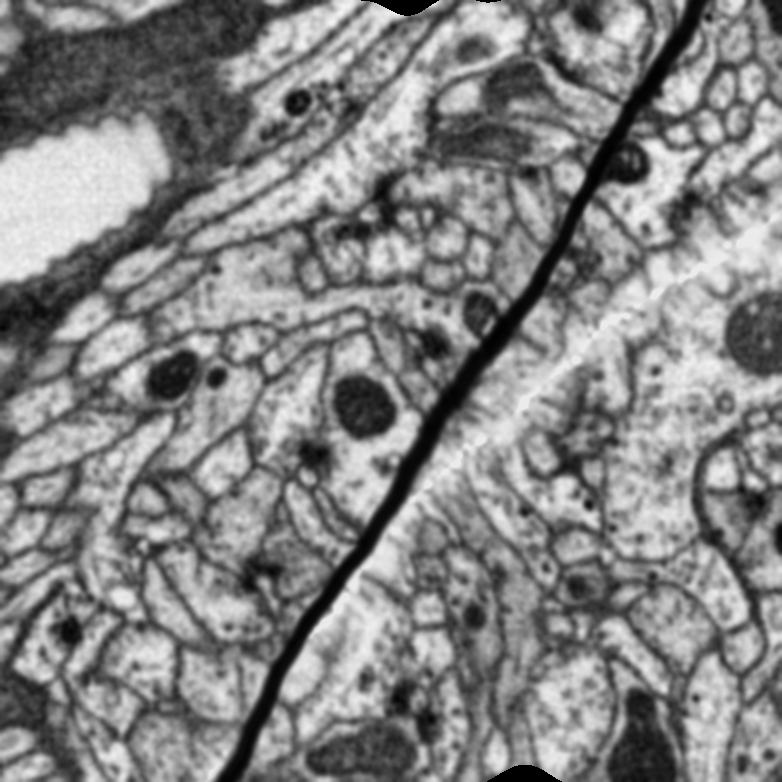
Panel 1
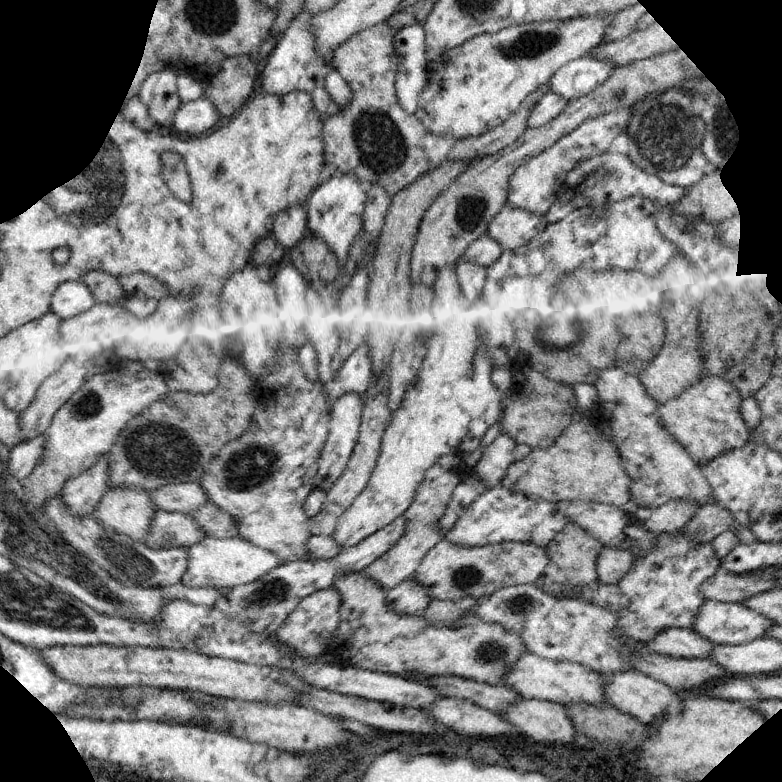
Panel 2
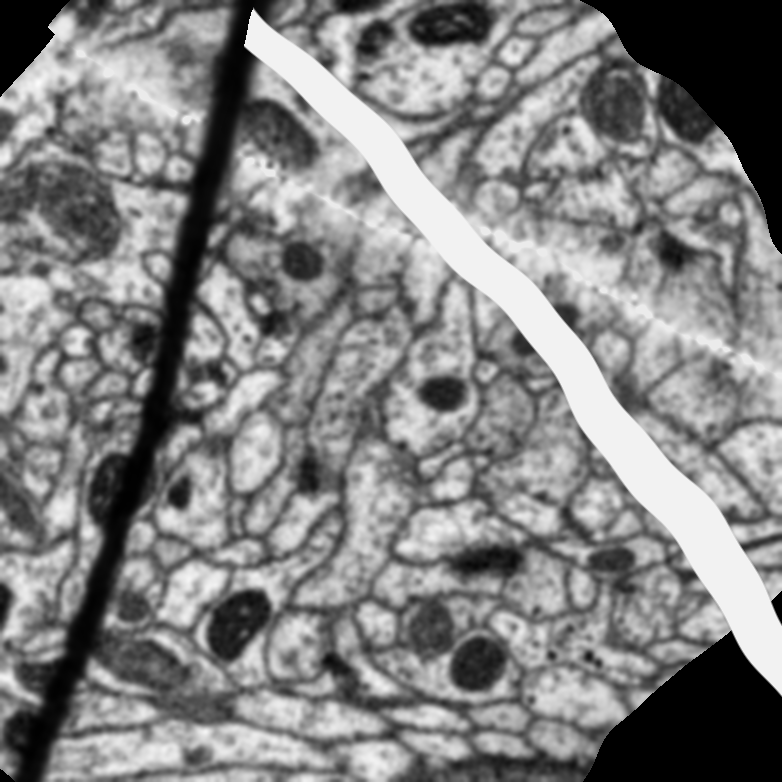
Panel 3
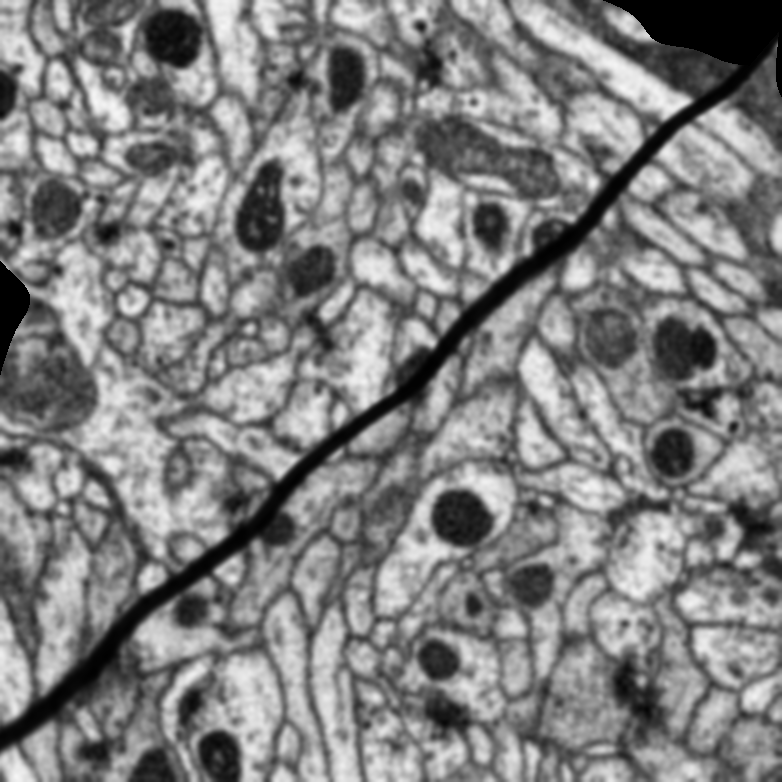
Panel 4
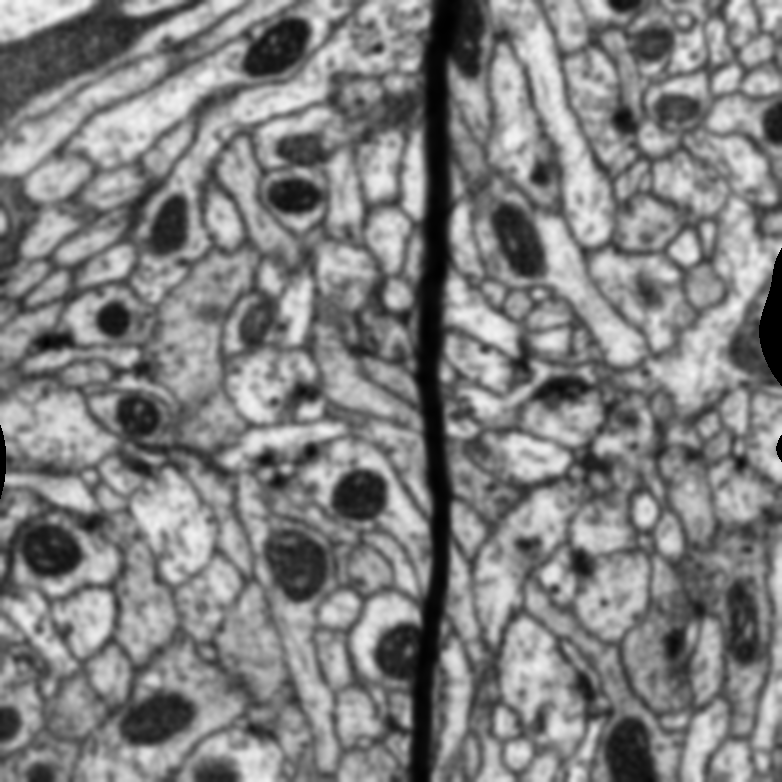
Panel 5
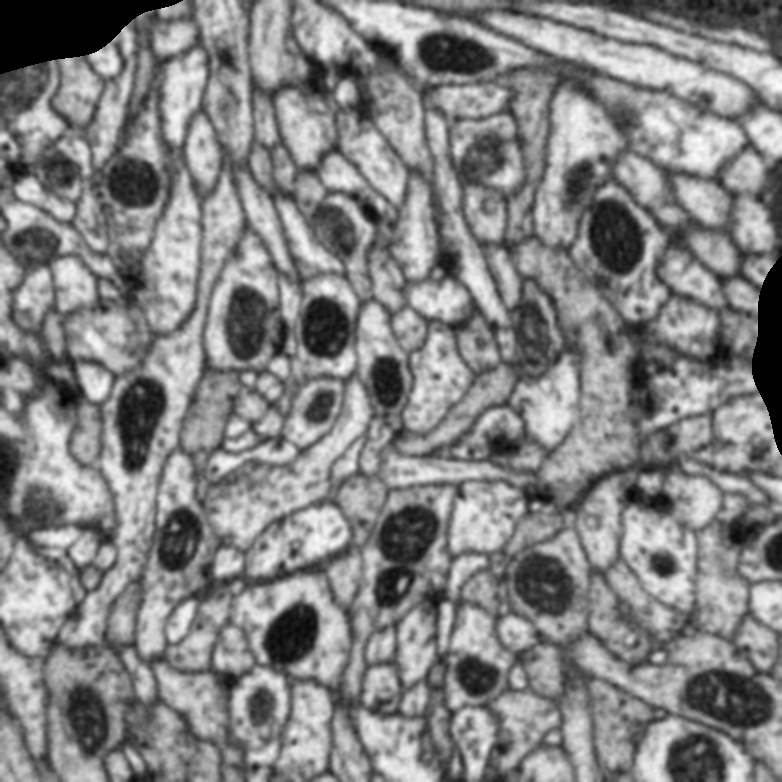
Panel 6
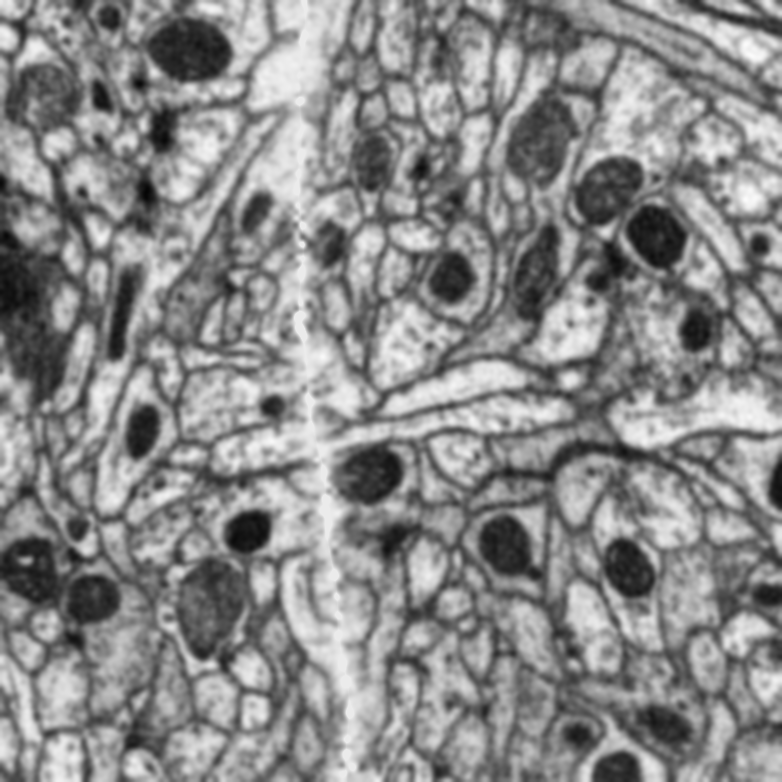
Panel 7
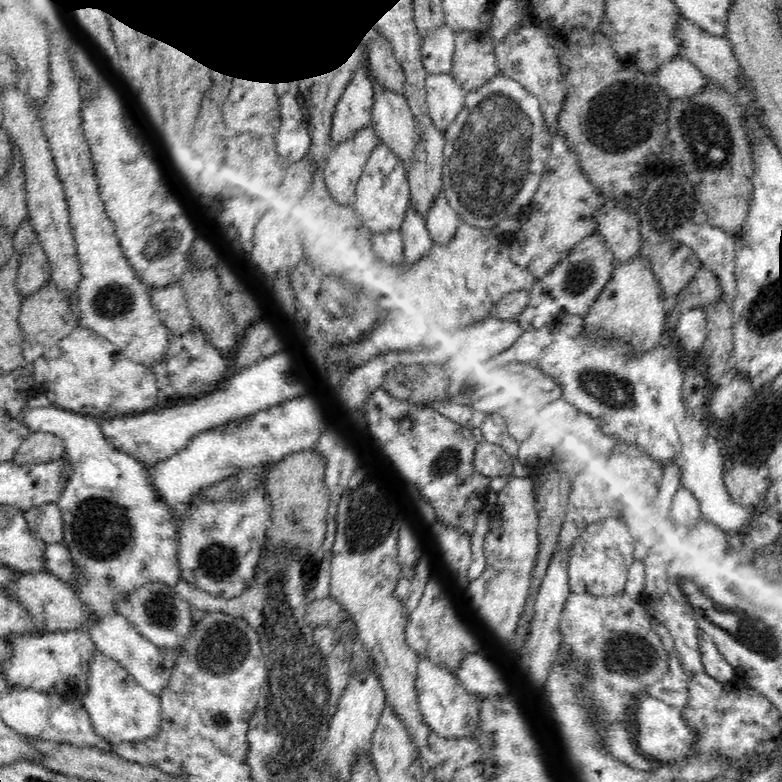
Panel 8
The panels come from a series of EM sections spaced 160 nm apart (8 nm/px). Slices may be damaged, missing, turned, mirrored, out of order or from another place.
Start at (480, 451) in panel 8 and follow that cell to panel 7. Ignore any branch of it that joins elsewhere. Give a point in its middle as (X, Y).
(259, 292)

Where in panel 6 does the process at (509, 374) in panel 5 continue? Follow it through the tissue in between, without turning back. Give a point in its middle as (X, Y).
(314, 407)

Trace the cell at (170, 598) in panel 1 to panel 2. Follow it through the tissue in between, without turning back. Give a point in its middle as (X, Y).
(672, 515)

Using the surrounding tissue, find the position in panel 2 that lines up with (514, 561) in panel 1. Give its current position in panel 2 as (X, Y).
(401, 215)

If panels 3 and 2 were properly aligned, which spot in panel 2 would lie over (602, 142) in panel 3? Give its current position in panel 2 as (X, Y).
(635, 178)

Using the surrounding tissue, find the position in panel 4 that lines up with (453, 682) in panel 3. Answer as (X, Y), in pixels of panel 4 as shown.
(664, 316)

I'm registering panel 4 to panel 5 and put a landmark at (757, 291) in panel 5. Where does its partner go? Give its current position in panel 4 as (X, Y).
(58, 338)

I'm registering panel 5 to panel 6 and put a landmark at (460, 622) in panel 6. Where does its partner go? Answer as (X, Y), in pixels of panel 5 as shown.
(401, 585)

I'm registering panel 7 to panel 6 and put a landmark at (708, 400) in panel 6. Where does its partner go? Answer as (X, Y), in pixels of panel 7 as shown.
(708, 424)

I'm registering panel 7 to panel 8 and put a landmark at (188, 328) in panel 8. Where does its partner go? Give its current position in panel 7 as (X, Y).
(576, 497)

